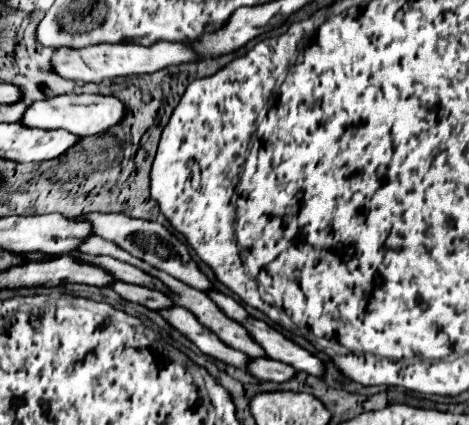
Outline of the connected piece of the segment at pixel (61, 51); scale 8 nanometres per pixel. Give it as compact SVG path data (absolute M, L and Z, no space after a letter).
M156 42L152 46L140 46L140 44L92 44L84 48L58 48L52 54L52 70L74 82L102 82L106 78L116 76L128 76L128 74L144 74L144 72L156 72L164 66L198 60L198 56L182 42Z

